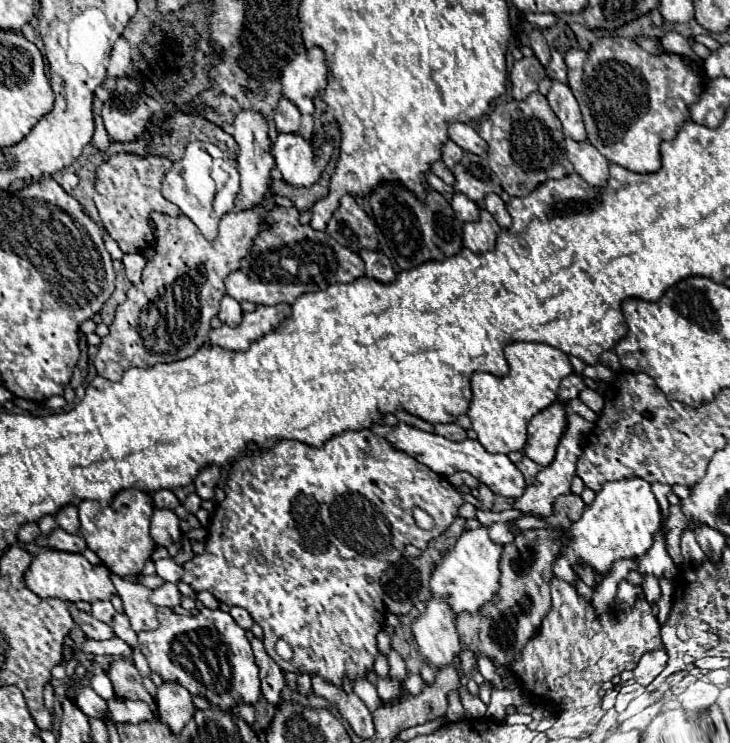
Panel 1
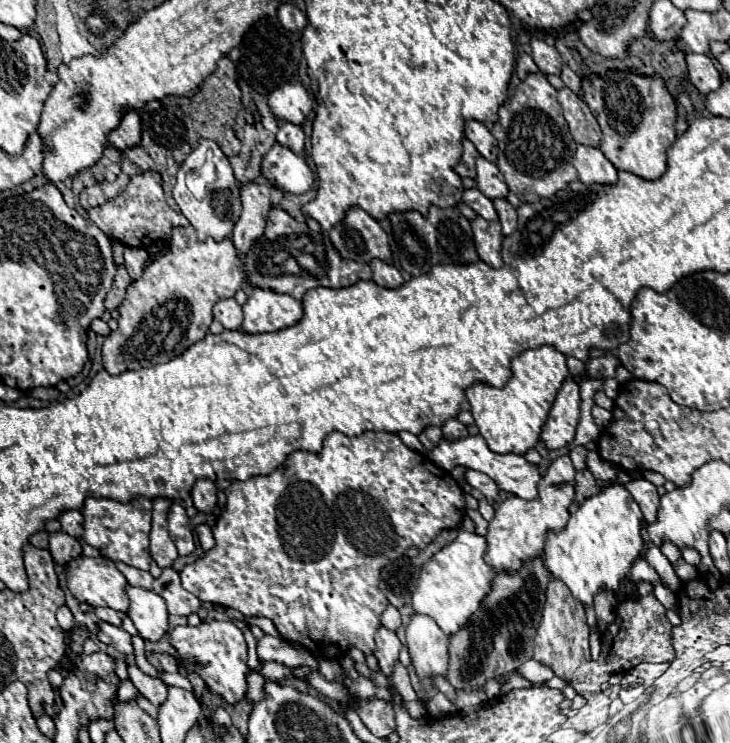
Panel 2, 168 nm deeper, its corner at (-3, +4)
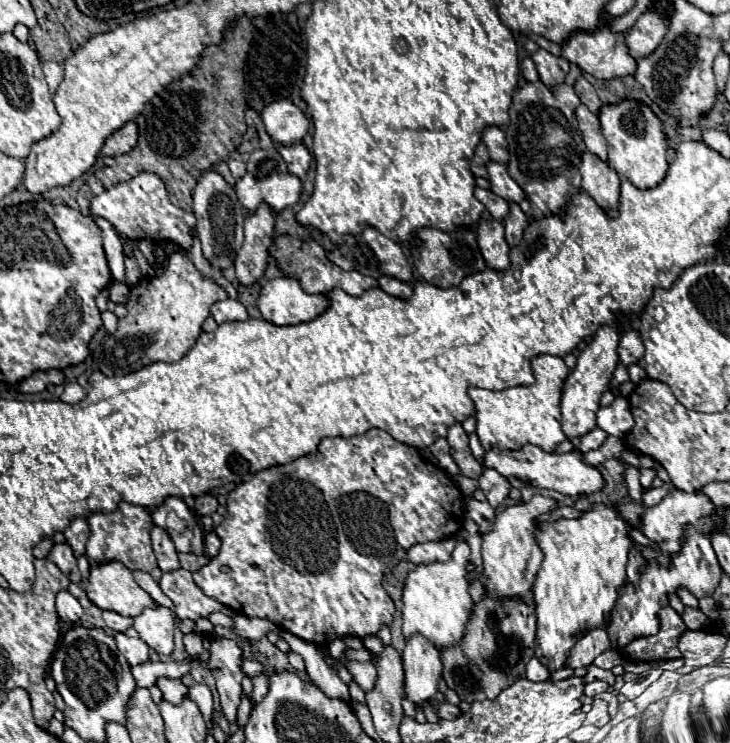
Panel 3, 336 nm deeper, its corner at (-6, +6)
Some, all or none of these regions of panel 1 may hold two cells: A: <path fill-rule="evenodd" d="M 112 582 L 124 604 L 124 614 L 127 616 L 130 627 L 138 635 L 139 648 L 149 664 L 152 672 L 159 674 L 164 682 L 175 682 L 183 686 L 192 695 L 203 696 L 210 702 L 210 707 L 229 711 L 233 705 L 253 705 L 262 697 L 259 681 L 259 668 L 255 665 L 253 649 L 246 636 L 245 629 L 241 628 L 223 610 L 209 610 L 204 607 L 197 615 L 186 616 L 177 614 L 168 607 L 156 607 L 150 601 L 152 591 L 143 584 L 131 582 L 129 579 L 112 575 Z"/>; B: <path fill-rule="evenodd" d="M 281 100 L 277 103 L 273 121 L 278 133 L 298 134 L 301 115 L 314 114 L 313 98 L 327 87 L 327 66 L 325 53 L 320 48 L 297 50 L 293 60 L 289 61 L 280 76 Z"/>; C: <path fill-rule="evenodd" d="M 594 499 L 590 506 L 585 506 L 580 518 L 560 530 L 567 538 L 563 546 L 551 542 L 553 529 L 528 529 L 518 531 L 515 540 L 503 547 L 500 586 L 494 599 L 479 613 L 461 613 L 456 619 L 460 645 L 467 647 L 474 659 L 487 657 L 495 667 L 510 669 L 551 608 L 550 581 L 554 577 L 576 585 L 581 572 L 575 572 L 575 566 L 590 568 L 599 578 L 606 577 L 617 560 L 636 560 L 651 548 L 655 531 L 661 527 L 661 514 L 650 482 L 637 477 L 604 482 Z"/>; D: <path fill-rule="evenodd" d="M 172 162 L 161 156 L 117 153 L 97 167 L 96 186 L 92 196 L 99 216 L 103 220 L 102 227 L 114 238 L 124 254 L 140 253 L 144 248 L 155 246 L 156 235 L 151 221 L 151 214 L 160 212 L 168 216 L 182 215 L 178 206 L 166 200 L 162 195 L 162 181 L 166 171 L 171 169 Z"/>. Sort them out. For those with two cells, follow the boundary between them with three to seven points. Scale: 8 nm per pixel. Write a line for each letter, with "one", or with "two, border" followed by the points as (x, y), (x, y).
A: two, border (157, 607), (156, 620), (158, 626), (154, 629), (144, 630), (138, 635)
B: two, border (282, 97), (284, 96), (301, 114)
C: two, border (558, 546), (556, 556), (551, 563), (551, 572), (554, 576)
D: one

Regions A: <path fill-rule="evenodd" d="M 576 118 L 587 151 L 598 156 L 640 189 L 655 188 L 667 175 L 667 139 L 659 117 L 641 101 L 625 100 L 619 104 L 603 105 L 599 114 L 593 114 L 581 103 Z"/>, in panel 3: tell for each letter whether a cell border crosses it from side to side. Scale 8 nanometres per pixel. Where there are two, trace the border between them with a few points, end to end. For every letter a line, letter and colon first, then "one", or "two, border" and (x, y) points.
A: two, border (598, 115), (602, 136), (607, 146), (608, 161)

